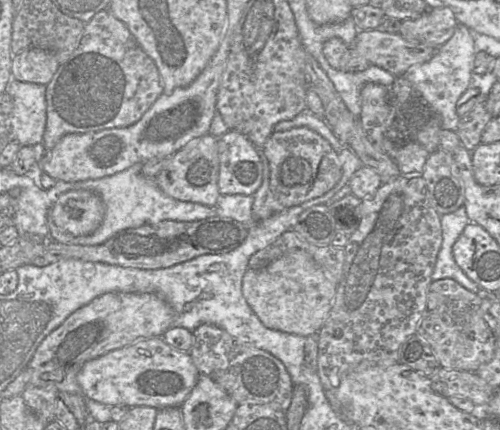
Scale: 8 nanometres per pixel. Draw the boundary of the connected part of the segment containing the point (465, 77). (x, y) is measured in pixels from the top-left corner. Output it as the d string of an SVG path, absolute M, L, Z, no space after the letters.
M458 23L453 36L447 43L438 48L429 61L413 65L405 72L405 78L412 84L413 88L440 115L442 130L457 130L460 117L456 112L456 103L471 85L476 53L474 33Z

